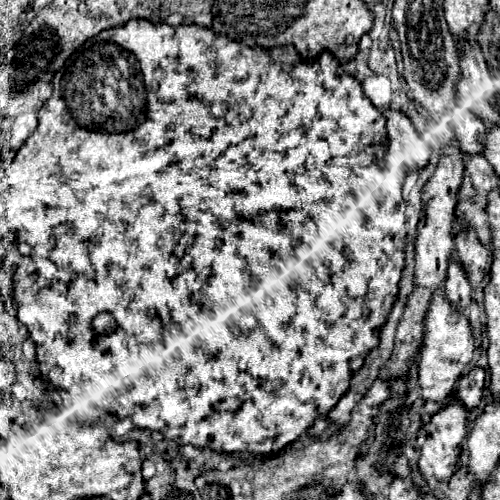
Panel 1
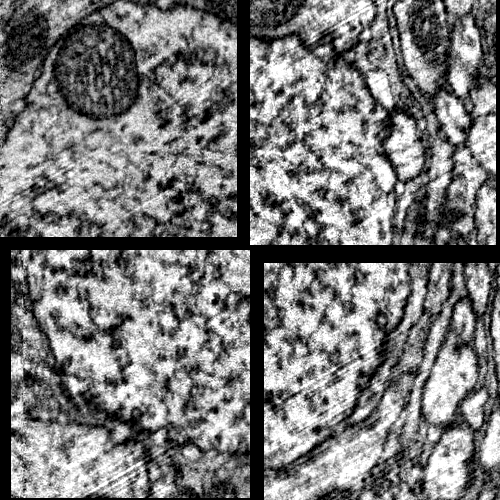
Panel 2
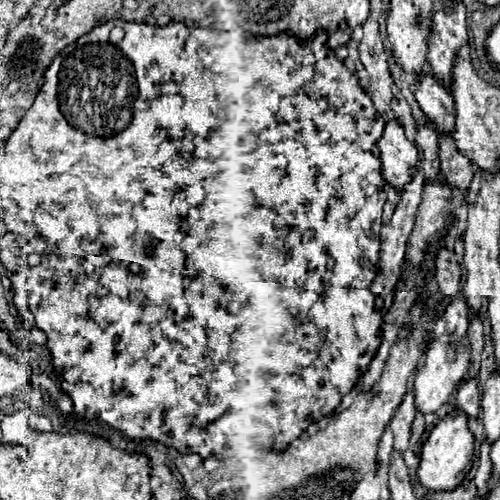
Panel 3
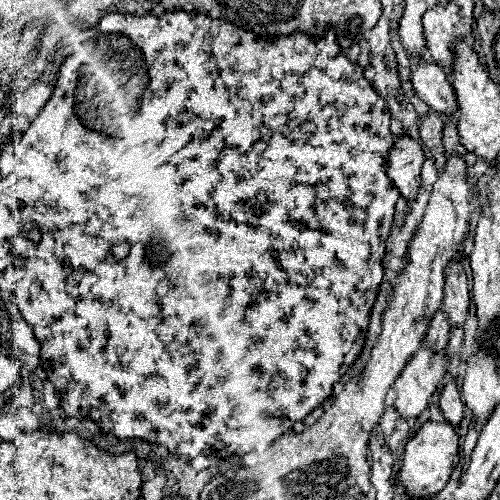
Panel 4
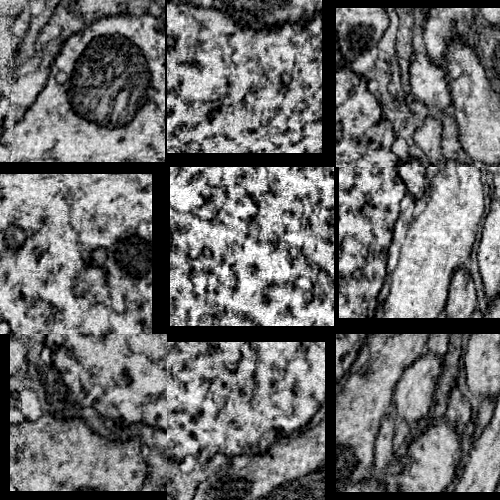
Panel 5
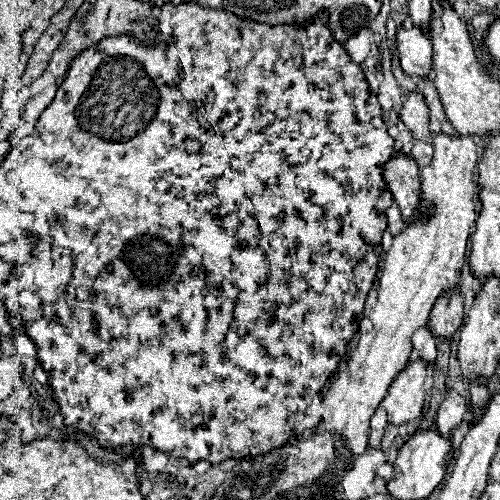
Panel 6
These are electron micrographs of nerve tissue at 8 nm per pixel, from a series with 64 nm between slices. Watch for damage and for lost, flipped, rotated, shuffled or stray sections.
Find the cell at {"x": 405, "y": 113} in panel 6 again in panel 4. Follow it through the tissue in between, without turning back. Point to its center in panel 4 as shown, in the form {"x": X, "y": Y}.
{"x": 430, "y": 128}

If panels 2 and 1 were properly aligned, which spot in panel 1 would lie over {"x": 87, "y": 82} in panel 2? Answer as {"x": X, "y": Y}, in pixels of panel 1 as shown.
{"x": 95, "y": 99}

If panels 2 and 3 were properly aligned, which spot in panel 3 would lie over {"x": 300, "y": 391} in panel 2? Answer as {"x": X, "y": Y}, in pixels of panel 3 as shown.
{"x": 298, "y": 374}

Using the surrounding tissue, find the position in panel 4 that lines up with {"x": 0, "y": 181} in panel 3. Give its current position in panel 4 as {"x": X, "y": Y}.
{"x": 15, "y": 181}

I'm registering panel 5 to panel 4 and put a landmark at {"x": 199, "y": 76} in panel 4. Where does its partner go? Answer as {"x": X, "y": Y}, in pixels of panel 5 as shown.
{"x": 190, "y": 67}

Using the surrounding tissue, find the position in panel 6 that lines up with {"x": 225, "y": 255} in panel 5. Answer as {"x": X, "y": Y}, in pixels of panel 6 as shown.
{"x": 227, "y": 274}

